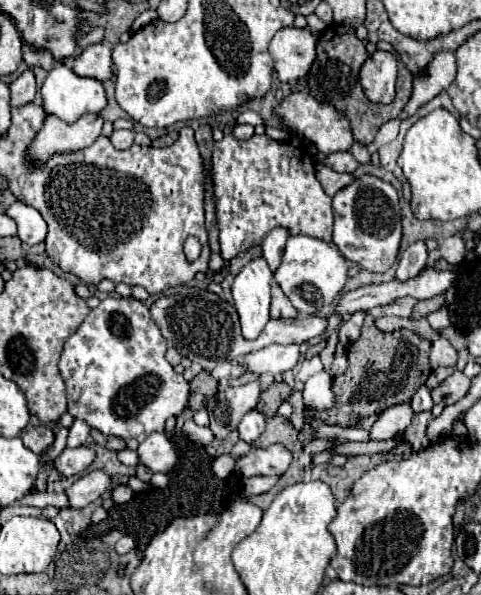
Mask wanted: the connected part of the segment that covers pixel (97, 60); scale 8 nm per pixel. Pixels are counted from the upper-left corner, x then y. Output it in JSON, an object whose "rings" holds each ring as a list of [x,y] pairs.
{"rings":[[[106,42],[92,44],[84,48],[72,64],[72,70],[78,76],[88,76],[96,80],[108,80],[112,78],[112,48]]]}

